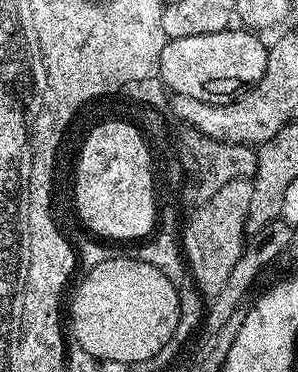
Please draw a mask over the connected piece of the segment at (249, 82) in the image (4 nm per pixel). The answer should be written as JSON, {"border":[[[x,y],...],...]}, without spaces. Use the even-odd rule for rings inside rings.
{"border":[[[245,29],[234,30],[217,31],[200,37],[180,37],[166,42],[164,49],[158,52],[158,75],[166,87],[173,94],[197,97],[200,101],[209,103],[225,103],[250,90],[260,81],[260,77],[264,77],[268,47],[265,42],[262,44],[258,40],[261,38],[257,34]]]}

